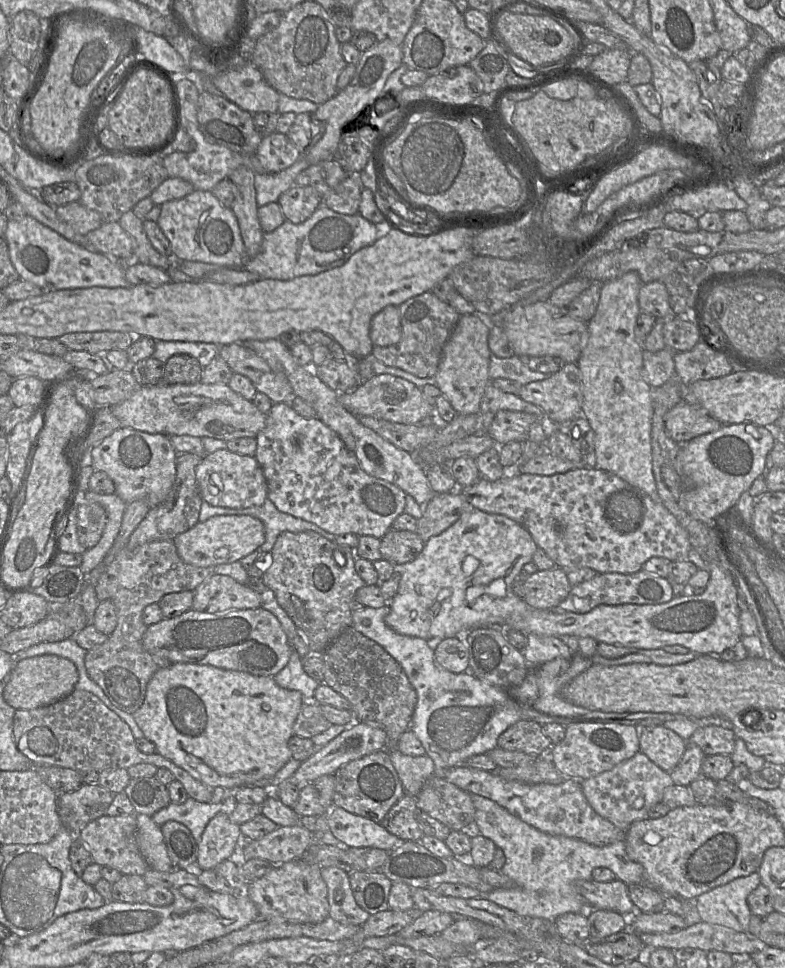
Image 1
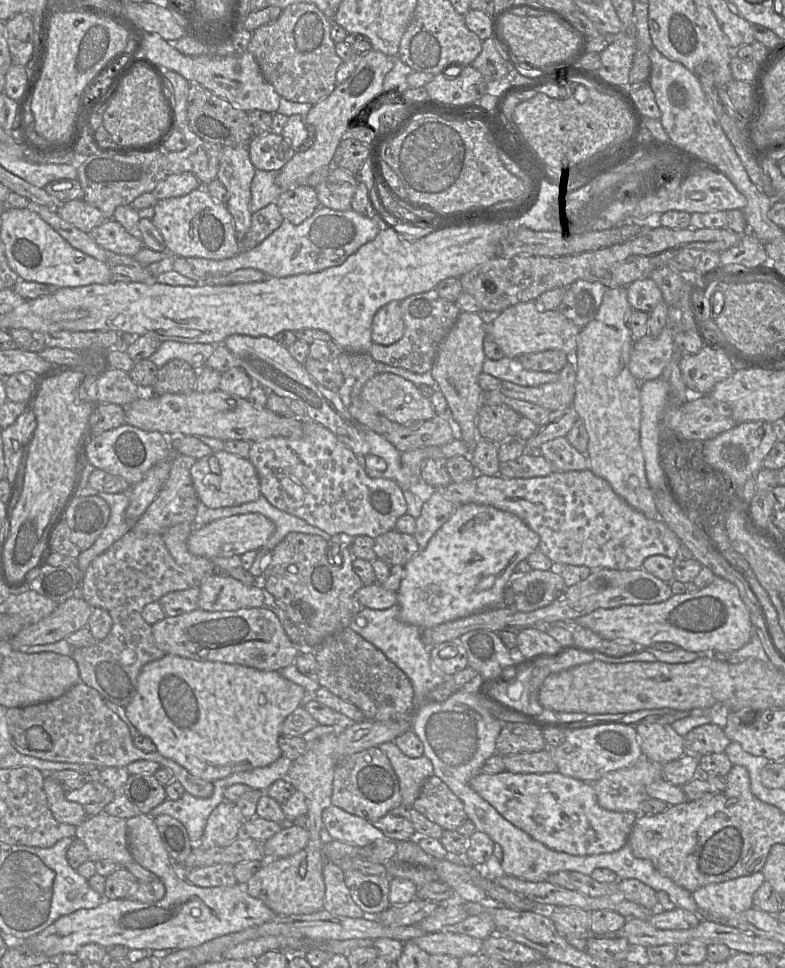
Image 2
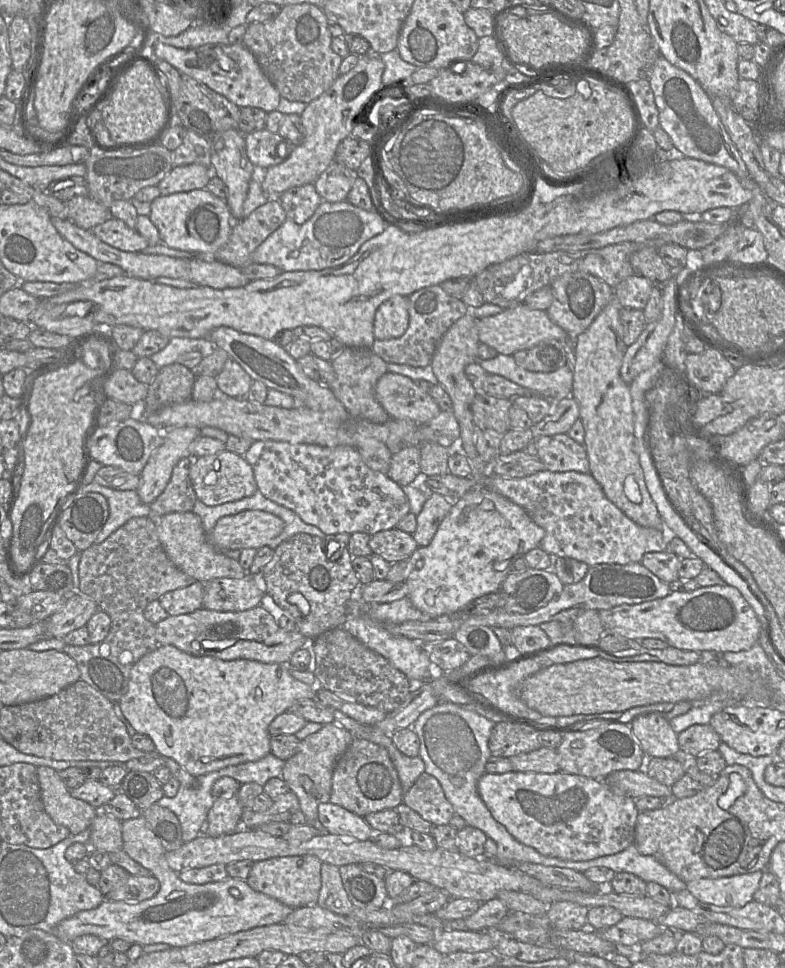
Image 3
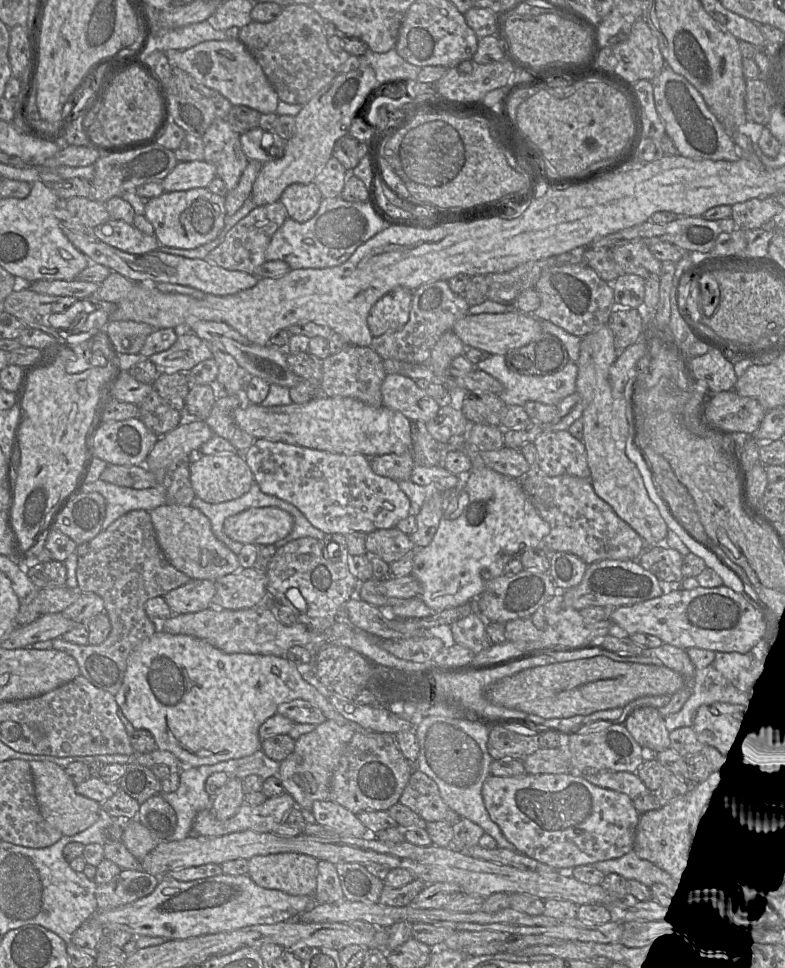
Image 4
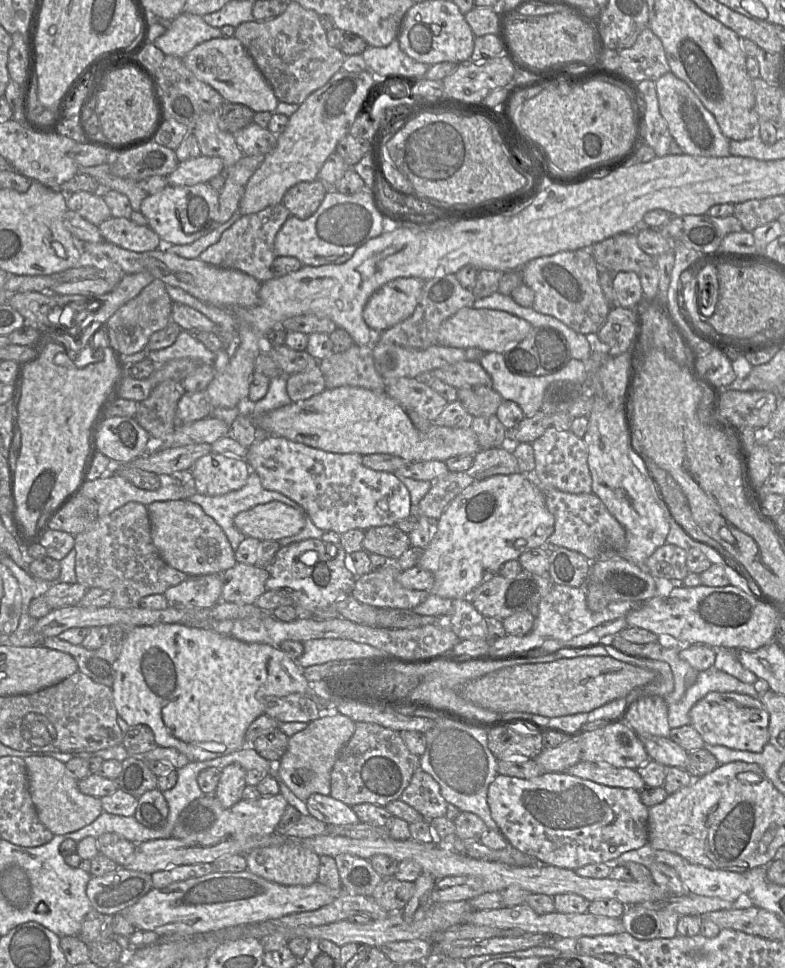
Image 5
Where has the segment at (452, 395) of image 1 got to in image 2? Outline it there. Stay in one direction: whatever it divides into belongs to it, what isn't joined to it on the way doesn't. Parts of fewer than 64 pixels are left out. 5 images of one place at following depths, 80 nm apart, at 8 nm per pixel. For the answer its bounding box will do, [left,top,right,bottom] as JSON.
[431,311,487,453]

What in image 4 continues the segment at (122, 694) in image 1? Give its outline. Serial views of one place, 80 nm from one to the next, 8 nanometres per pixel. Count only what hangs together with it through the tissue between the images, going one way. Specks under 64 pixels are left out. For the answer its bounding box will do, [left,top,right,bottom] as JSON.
[52,510,191,696]

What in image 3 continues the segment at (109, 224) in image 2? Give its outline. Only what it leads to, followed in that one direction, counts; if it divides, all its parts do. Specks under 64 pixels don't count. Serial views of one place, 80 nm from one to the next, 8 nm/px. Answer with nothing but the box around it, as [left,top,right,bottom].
[92,217,150,252]

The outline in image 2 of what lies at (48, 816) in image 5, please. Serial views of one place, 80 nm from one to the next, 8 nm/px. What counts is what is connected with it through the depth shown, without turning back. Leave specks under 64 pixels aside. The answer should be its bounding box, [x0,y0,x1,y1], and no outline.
[44,776,87,827]

